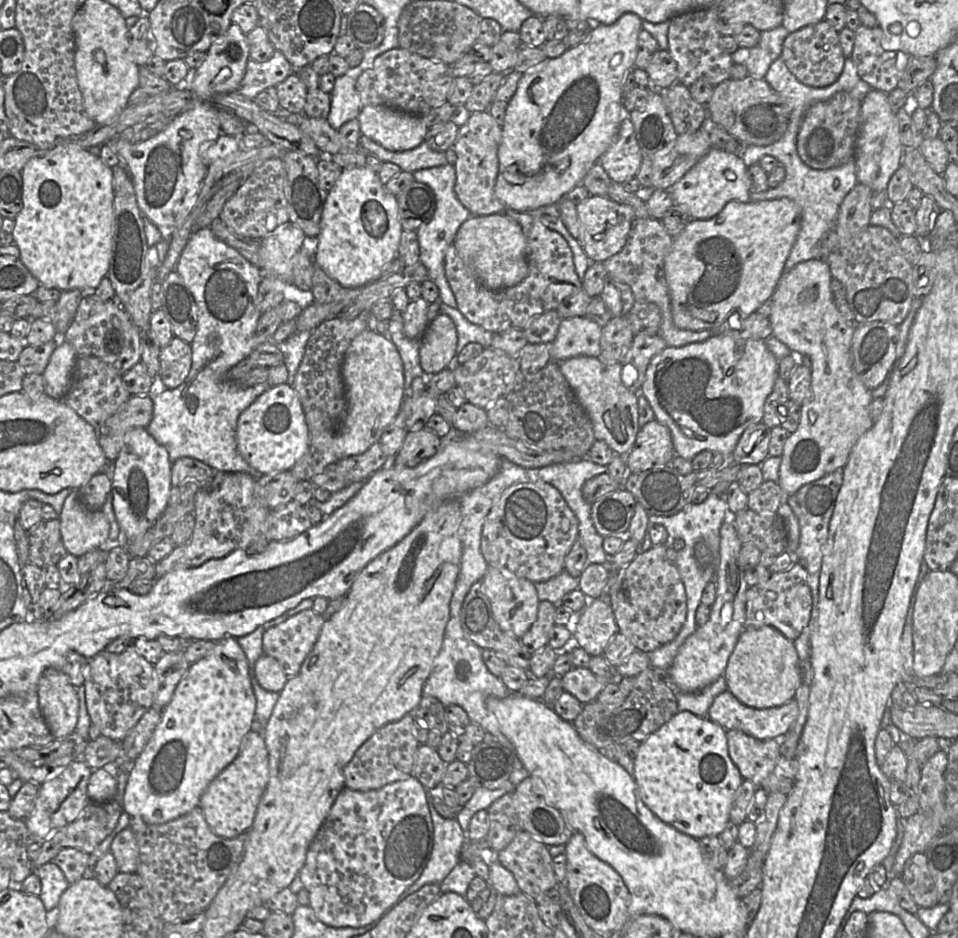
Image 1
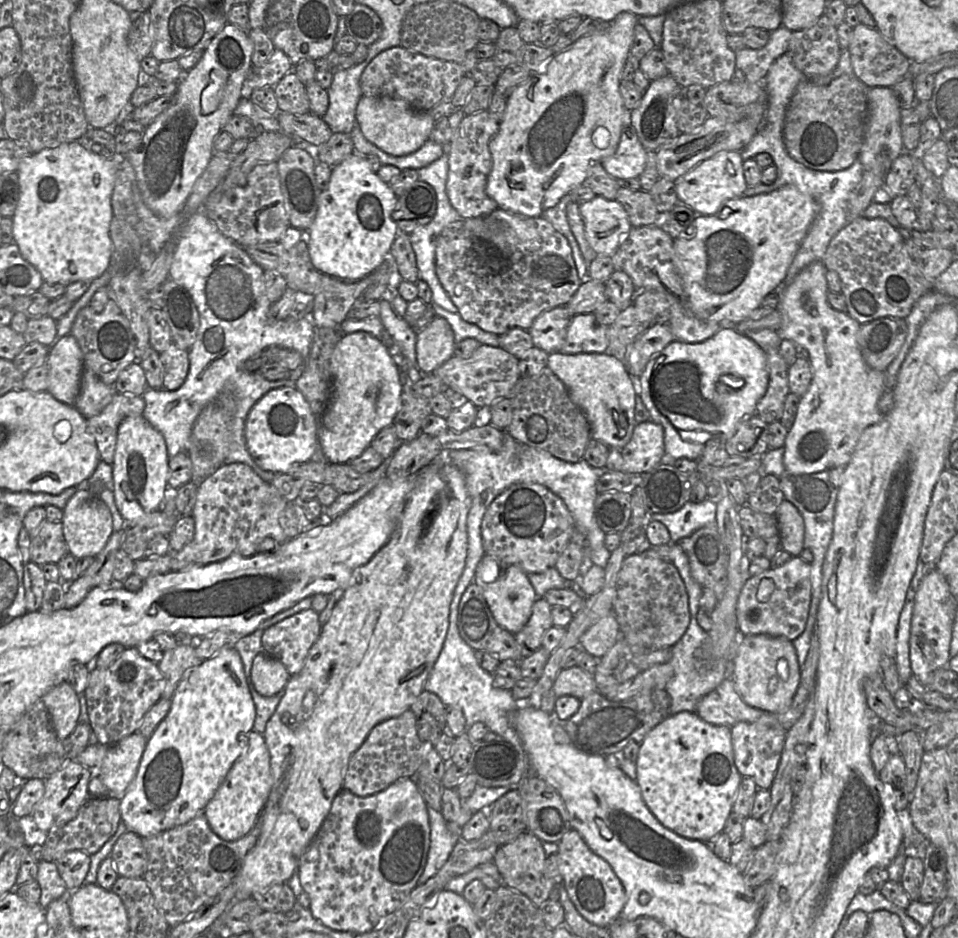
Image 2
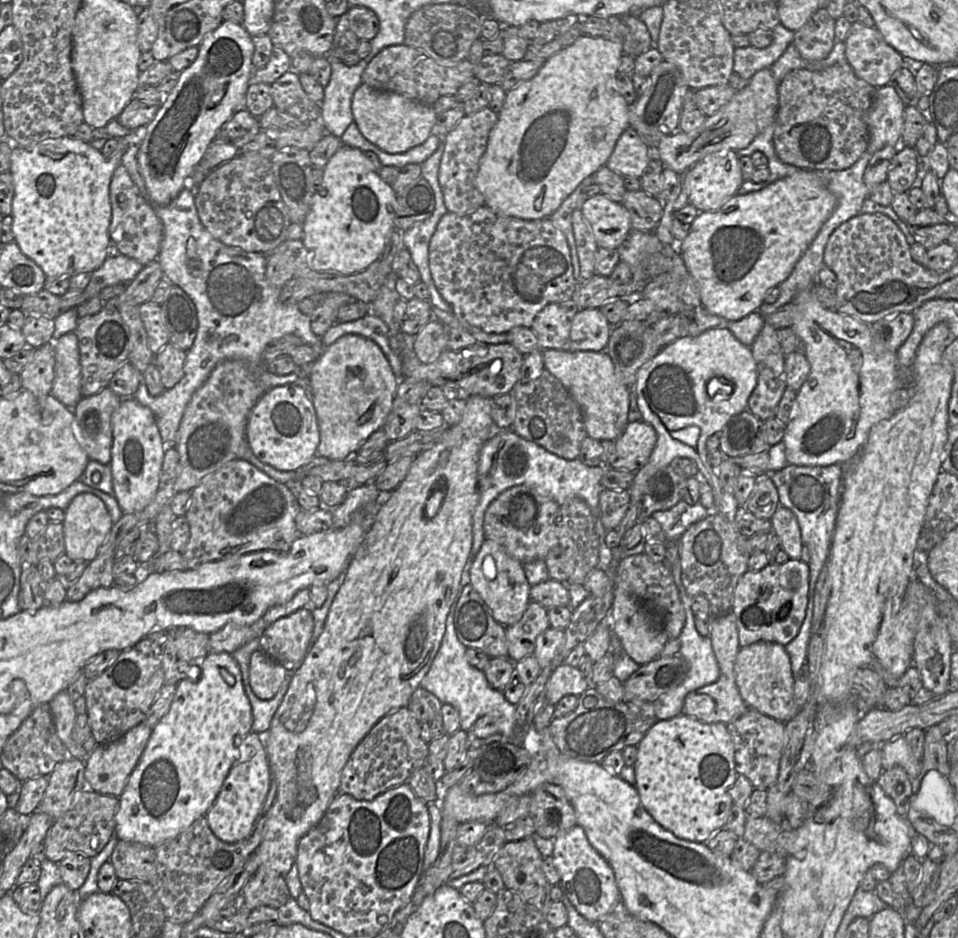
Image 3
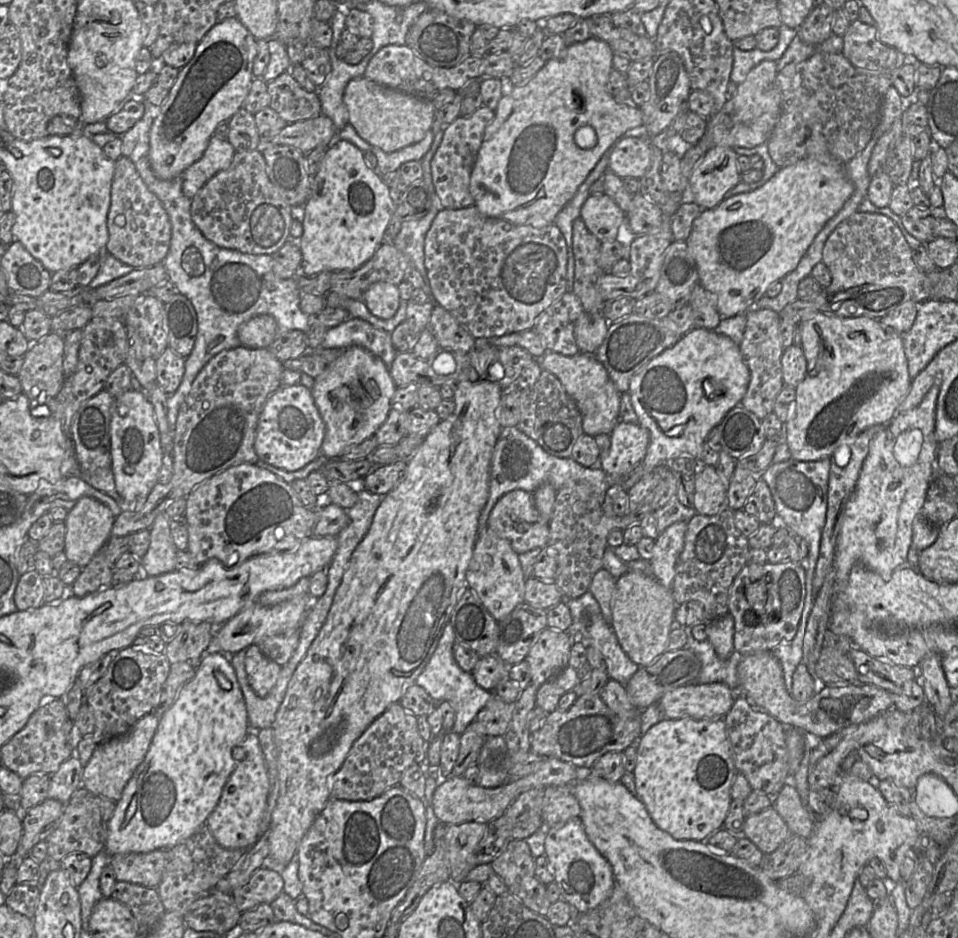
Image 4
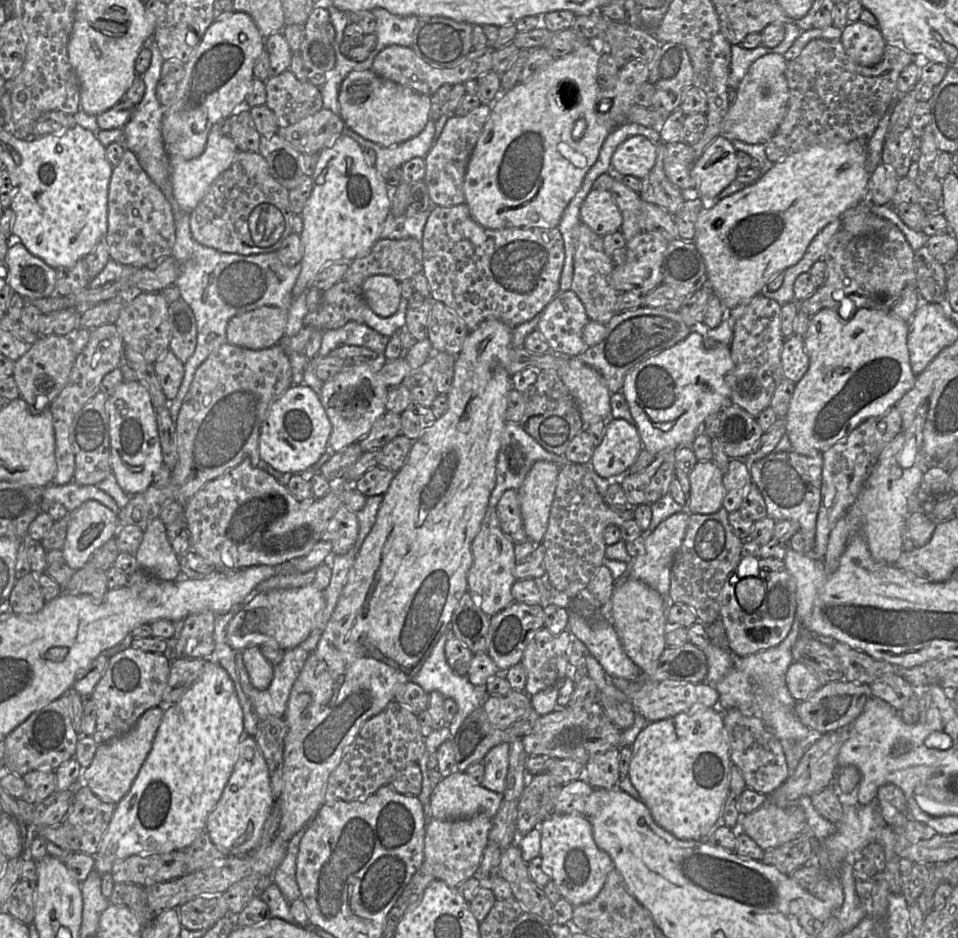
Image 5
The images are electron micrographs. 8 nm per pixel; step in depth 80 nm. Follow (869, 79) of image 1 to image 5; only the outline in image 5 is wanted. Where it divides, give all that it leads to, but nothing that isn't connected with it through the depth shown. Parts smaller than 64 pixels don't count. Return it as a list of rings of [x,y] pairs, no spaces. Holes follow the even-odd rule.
[[[857,20],[842,29],[841,42],[845,52],[857,64],[872,67],[884,54],[886,41],[878,27]]]

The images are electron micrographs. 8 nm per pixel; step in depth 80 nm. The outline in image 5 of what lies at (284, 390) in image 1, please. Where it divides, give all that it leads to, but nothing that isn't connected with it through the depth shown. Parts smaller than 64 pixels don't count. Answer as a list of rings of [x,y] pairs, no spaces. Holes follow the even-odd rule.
[[[305,384],[292,385],[272,403],[262,424],[260,460],[279,472],[301,474],[309,478],[310,468],[328,451],[331,431],[332,426],[319,395]]]

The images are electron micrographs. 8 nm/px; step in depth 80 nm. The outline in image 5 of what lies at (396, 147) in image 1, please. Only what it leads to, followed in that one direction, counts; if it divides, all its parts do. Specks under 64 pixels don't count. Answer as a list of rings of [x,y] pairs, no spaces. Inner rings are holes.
[[[371,70],[350,72],[341,84],[338,103],[340,118],[347,127],[383,147],[417,136],[430,119],[432,104],[429,96],[384,79]]]

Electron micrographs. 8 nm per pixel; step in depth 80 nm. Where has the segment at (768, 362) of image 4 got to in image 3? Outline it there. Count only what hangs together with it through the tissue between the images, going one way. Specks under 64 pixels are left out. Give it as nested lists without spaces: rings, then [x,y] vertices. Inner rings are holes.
[[[765,323],[750,349],[757,365],[758,379],[747,409],[764,422],[776,416],[778,404],[787,388],[785,355],[778,330]]]

